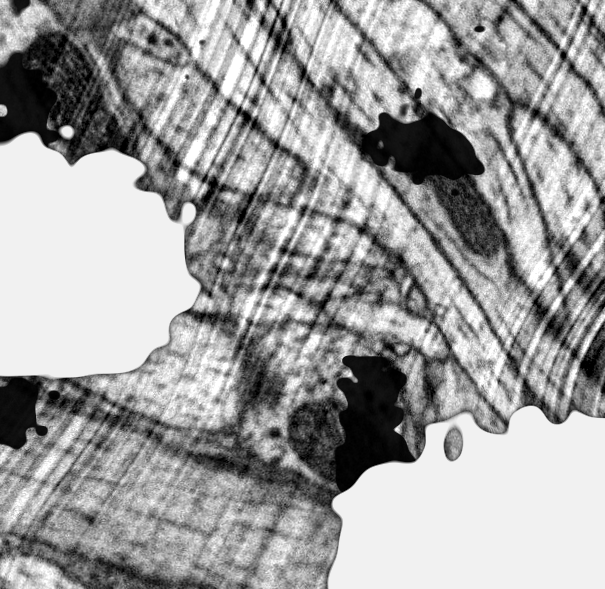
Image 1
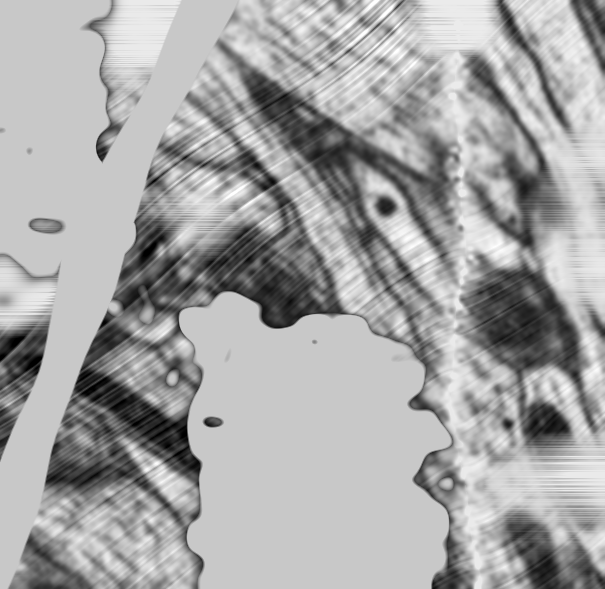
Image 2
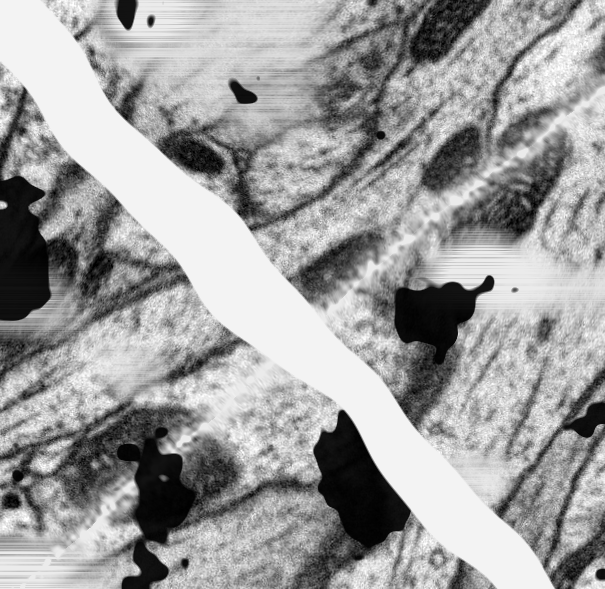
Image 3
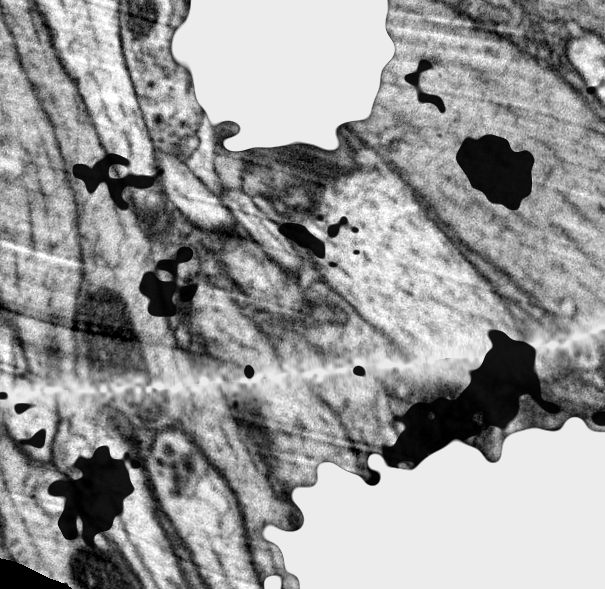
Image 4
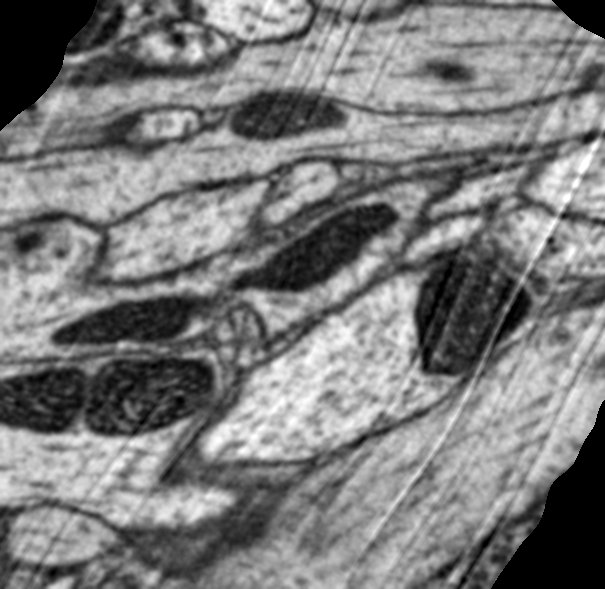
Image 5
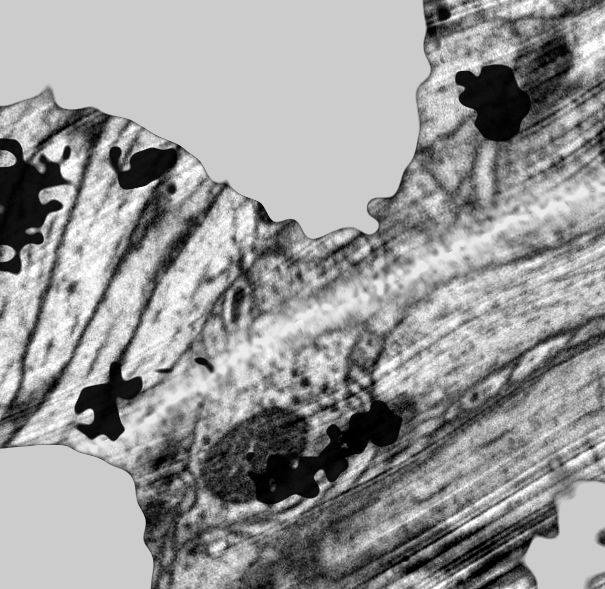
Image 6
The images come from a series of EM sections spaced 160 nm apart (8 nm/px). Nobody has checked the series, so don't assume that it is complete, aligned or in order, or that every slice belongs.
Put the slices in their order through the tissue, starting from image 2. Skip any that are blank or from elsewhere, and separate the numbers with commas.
2, 6, 1, 4, 5, 3

